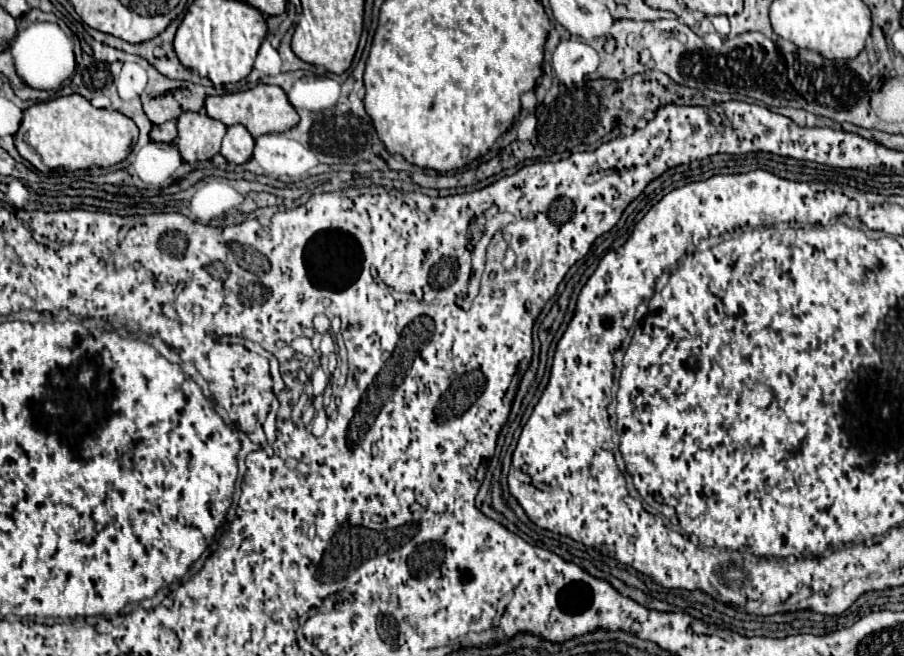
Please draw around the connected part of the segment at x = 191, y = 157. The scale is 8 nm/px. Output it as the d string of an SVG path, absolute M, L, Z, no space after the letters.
M186 111L178 117L178 139L176 147L186 163L208 161L220 151L226 125L210 119L204 111Z

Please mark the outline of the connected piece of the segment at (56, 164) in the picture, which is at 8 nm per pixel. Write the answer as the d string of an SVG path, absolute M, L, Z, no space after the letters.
M68 95L68 97L56 97L52 101L36 103L24 111L22 123L14 135L14 145L18 153L40 173L64 169L64 171L76 171L76 169L88 169L92 165L96 167L112 167L120 161L124 161L130 153L132 141L138 137L138 127L132 119L126 115L114 111L114 109L96 109L86 101L82 95Z

